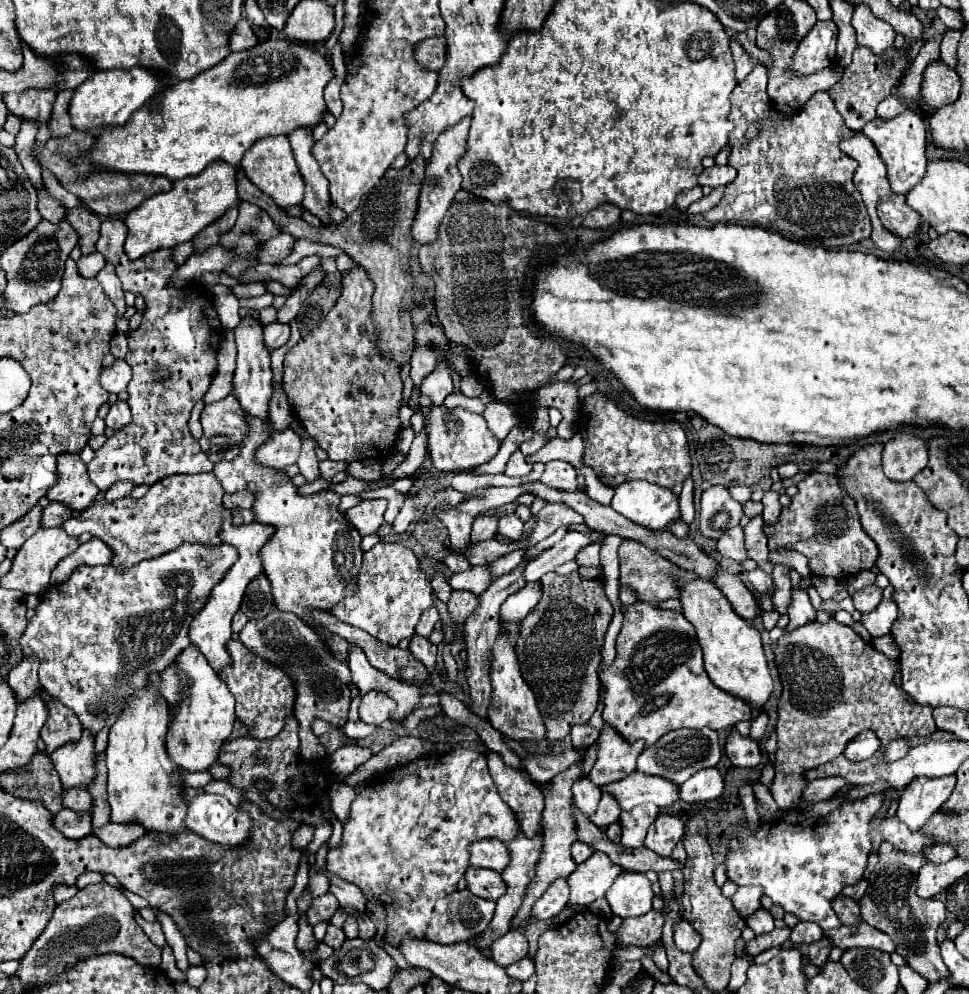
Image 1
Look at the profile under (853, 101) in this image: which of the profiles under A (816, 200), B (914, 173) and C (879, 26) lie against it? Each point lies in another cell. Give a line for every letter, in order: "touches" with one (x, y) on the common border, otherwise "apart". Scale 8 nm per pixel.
A: touches (839, 112)
B: touches (868, 121)
C: touches (873, 52)

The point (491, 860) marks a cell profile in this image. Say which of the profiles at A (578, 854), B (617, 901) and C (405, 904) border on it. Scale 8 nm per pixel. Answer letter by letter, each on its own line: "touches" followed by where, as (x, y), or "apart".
A: apart
B: apart
C: touches (480, 839)

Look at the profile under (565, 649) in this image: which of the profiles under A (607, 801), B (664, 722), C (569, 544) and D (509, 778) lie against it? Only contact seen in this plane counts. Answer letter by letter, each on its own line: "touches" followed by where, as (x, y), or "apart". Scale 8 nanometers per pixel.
A: apart
B: touches (599, 676)
C: touches (546, 573)
D: apart

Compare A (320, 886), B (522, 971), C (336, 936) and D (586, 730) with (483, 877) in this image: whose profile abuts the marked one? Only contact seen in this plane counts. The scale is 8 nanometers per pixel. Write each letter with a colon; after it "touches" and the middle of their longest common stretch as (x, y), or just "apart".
A: apart
B: apart
C: apart
D: apart

